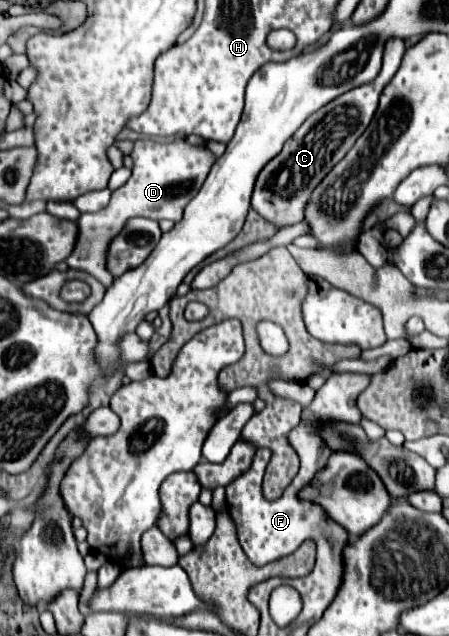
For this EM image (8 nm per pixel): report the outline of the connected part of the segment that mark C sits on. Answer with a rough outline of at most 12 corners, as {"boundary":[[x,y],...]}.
{"boundary":[[387,39],[375,81],[315,111],[263,167],[251,205],[281,229],[367,129],[397,73]]}

